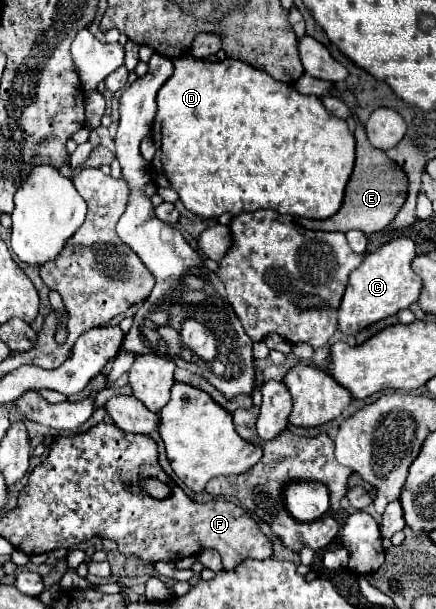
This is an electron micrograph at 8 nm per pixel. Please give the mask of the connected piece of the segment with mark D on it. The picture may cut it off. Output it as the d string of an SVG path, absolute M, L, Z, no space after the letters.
M185 55L185 57L175 59L173 63L175 63L175 73L165 81L165 85L157 93L159 109L157 109L151 135L159 149L159 161L165 171L167 181L171 183L171 189L179 193L179 199L191 213L201 215L201 217L219 217L221 213L241 215L241 213L251 213L257 209L273 209L277 213L285 213L285 215L289 213L295 217L327 219L339 211L343 203L343 195L345 195L345 185L355 165L355 137L347 129L347 123L343 119L335 119L335 115L331 115L317 97L301 95L293 85L275 81L271 75L263 73L261 69L245 65L237 59L225 59L219 63L211 63L211 61L197 61L197 59L191 59L191 55Z

